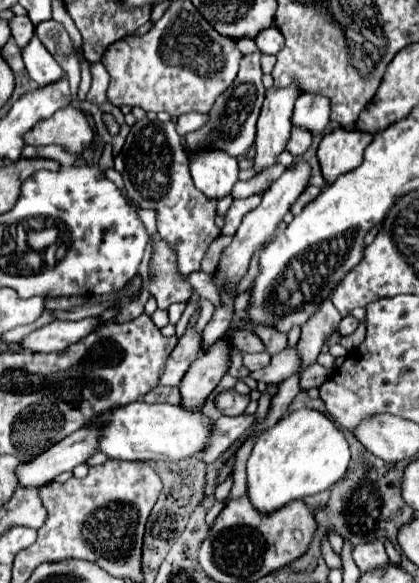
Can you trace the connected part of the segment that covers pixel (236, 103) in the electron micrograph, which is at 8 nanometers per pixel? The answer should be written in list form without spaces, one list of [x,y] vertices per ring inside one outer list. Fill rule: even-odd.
[[[260,52],[246,54],[240,60],[240,72],[234,84],[218,96],[214,108],[210,110],[210,120],[198,132],[190,132],[184,136],[188,150],[198,150],[198,146],[214,146],[218,150],[226,150],[232,156],[244,154],[254,144],[256,120],[264,102],[264,86],[262,86],[262,70],[260,70]]]

